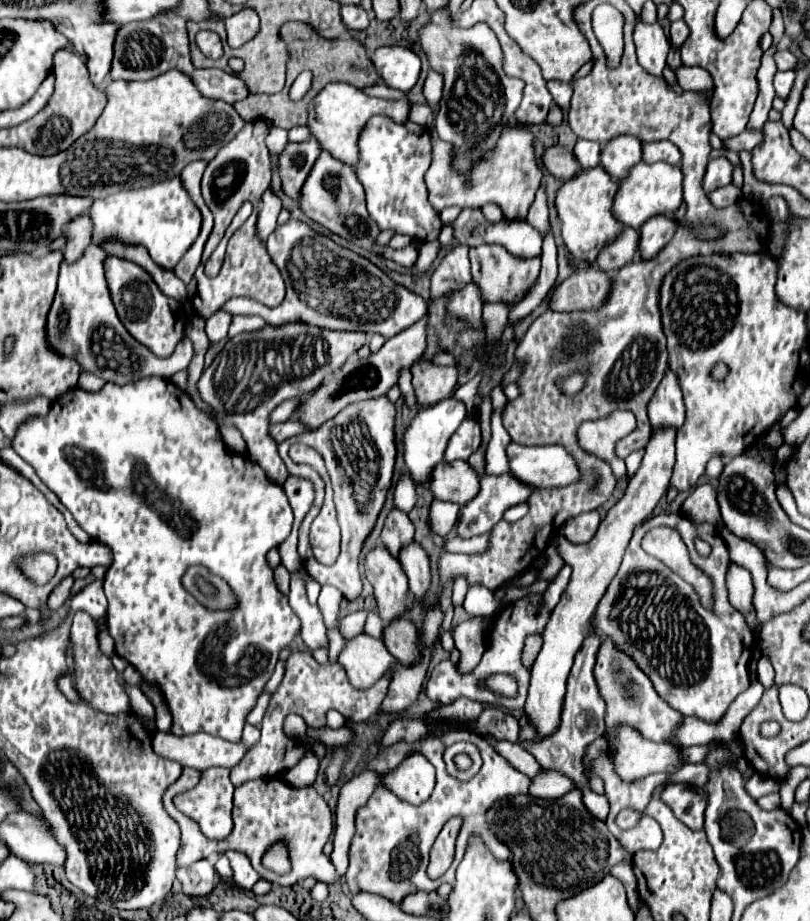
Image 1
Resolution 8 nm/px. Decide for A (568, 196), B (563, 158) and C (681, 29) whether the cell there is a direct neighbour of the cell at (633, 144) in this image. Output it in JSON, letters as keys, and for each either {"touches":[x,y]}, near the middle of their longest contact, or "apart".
{"A":{"touches":[608,172]},"B":"apart","C":"apart"}

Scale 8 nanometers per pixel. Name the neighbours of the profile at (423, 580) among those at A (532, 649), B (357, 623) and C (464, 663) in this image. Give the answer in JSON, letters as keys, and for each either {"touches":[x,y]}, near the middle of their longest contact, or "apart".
{"A":"apart","B":"apart","C":"apart"}

